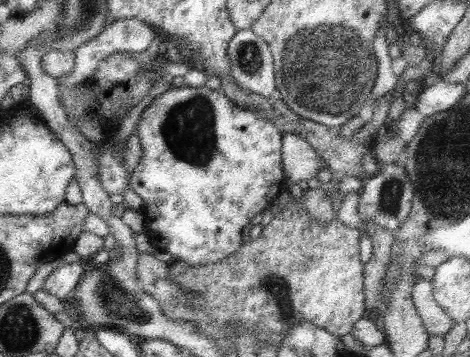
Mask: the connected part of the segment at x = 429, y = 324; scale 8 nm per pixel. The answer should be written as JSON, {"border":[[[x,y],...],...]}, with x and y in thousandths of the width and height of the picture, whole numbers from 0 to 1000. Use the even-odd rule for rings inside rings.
{"border":[[[889,776],[879,796],[877,852],[898,899],[911,938],[945,941],[962,913],[962,894],[930,854],[919,829],[919,798],[913,782]]]}

